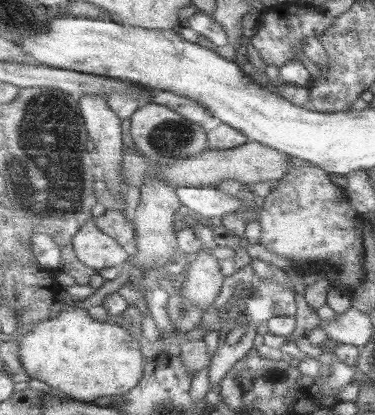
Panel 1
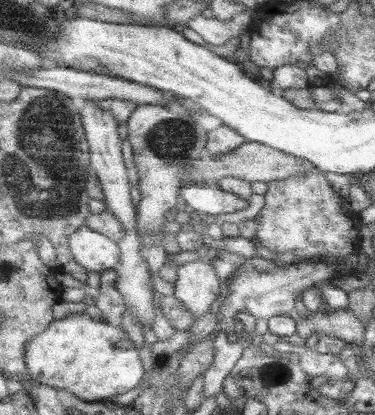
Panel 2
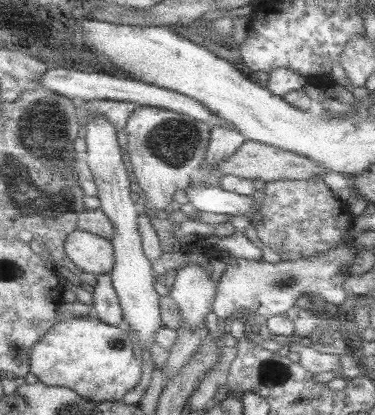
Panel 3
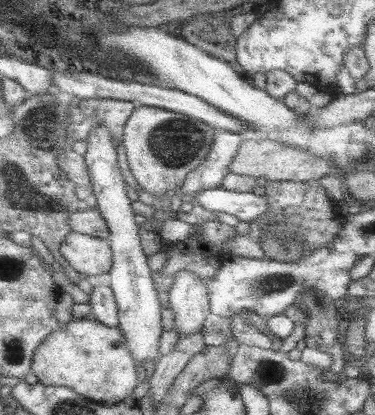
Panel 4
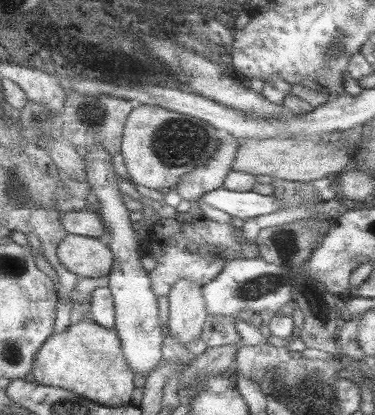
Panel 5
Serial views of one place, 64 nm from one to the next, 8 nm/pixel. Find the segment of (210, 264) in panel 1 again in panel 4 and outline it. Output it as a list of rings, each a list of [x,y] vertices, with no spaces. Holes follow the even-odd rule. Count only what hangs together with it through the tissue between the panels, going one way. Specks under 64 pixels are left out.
[[[189,270],[179,272],[169,296],[169,306],[175,312],[175,330],[179,334],[199,334],[211,316],[211,284],[201,282]]]

